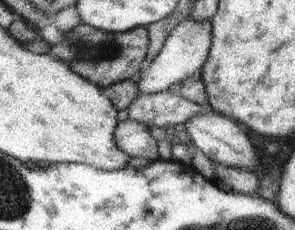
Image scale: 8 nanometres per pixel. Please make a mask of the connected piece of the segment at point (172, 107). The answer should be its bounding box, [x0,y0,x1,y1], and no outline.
[125,90,215,128]

